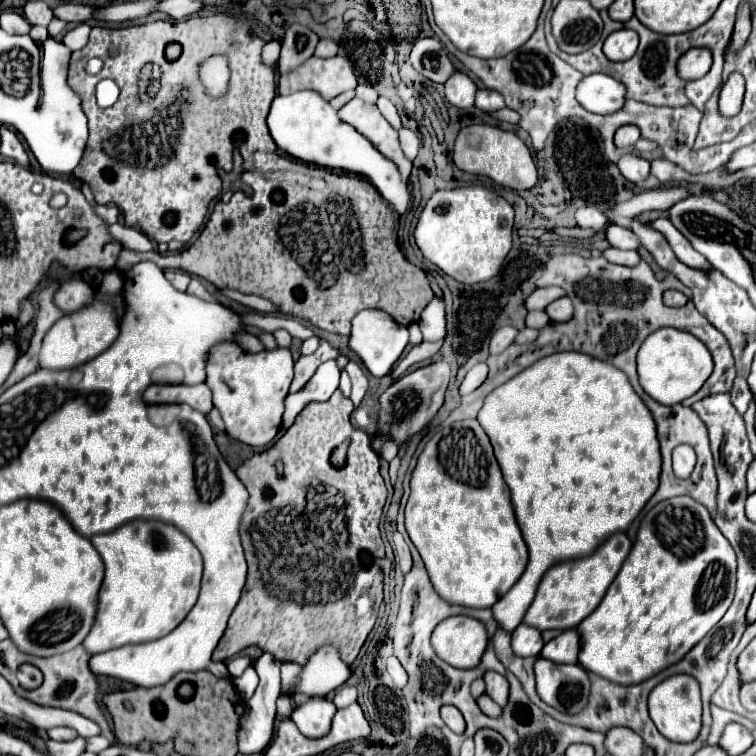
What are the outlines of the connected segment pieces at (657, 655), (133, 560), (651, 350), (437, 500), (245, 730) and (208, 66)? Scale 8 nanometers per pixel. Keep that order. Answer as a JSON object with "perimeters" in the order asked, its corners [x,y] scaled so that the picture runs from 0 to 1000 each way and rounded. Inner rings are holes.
{"perimeters":[[[[893,656],[872,664],[851,685],[843,714],[806,775],[795,799],[769,825],[766,876],[774,886],[813,905],[845,905],[888,878],[896,878],[933,839],[956,817],[972,786],[975,735],[962,712],[951,704],[933,669],[914,656]]],[[[176,688],[149,704],[123,709],[120,717],[139,743],[139,767],[128,820],[110,849],[118,865],[216,844],[258,802],[269,741],[261,722],[231,696],[210,688]]],[[[874,434],[851,452],[843,468],[843,492],[848,513],[872,534],[890,537],[917,524],[943,492],[943,476],[935,458],[911,439]]],[[[631,556],[599,558],[599,563],[583,566],[565,585],[544,632],[544,656],[536,669],[536,696],[544,717],[562,743],[573,778],[594,799],[649,804],[687,767],[697,749],[697,722],[681,690],[673,646],[652,603],[649,585]]],[[[345,865],[337,876],[335,884],[343,892],[343,907],[335,918],[335,923],[327,929],[324,944],[319,950],[319,966],[316,966],[316,995],[319,997],[337,997],[337,995],[348,995],[351,987],[358,981],[361,974],[361,952],[364,952],[364,926],[369,923],[369,881],[372,876],[364,873],[358,865]]],[[[279,74],[269,87],[266,87],[266,108],[274,116],[279,127],[292,127],[300,119],[303,111],[303,87],[298,74]]]]}

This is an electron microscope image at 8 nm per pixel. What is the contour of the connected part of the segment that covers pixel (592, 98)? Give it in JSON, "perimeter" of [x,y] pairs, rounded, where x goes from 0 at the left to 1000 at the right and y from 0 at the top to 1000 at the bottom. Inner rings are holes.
{"perimeter":[[[782,98],[763,114],[763,135],[787,151],[813,151],[827,140],[827,114],[803,98]]]}

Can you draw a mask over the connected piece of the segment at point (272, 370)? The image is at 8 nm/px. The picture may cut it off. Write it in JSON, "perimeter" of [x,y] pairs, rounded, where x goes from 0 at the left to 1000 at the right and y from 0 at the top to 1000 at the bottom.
{"perimeter":[[[295,452],[276,468],[274,511],[282,519],[282,537],[290,540],[300,574],[329,590],[351,590],[364,582],[377,545],[377,524],[388,503],[388,474],[380,460],[327,468],[313,455]]]}

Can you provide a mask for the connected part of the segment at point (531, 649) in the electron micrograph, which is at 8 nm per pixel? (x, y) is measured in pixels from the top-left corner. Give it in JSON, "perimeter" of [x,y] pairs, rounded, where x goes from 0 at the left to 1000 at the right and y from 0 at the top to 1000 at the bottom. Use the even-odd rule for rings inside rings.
{"perimeter":[[[689,825],[684,828],[684,833],[676,839],[676,854],[679,854],[679,862],[684,868],[713,868],[716,857],[718,857],[718,844],[716,844],[716,836],[705,828],[697,828],[697,825]]]}

